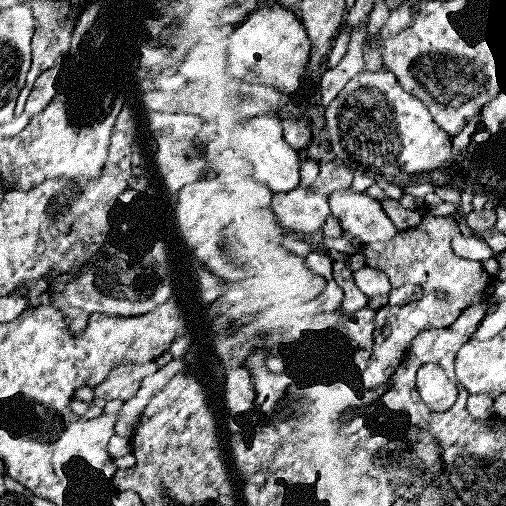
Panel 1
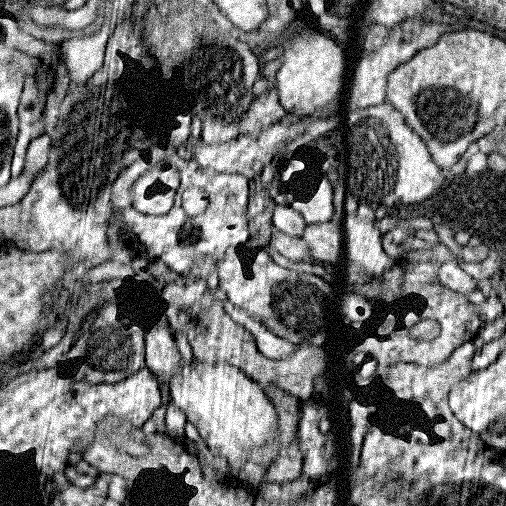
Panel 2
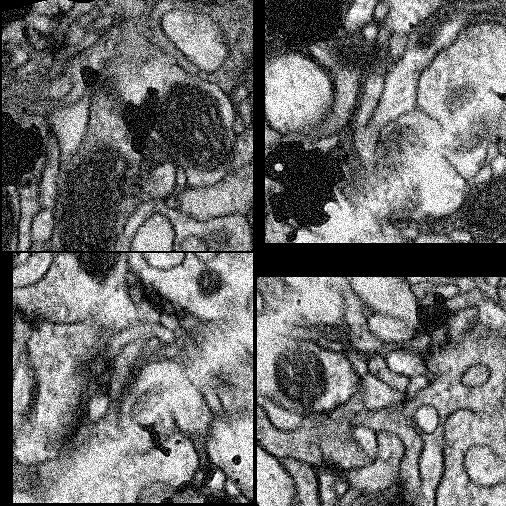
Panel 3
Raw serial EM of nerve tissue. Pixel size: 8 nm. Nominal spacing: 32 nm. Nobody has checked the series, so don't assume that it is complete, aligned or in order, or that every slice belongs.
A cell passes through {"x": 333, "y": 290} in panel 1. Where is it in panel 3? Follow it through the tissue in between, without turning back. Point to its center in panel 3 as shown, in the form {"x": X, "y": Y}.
{"x": 378, "y": 395}

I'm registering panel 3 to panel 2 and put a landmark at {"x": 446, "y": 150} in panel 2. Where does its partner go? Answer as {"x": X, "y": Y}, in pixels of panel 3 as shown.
{"x": 467, "y": 158}

